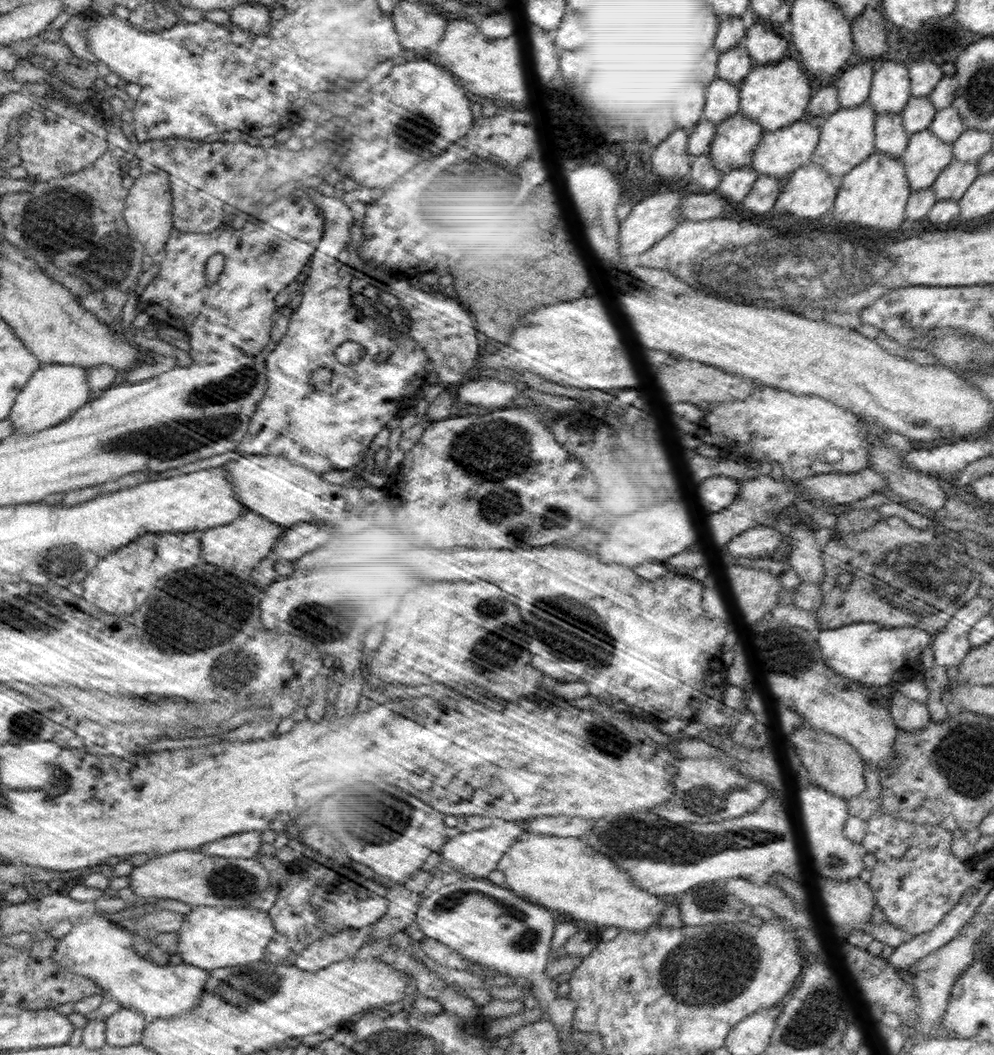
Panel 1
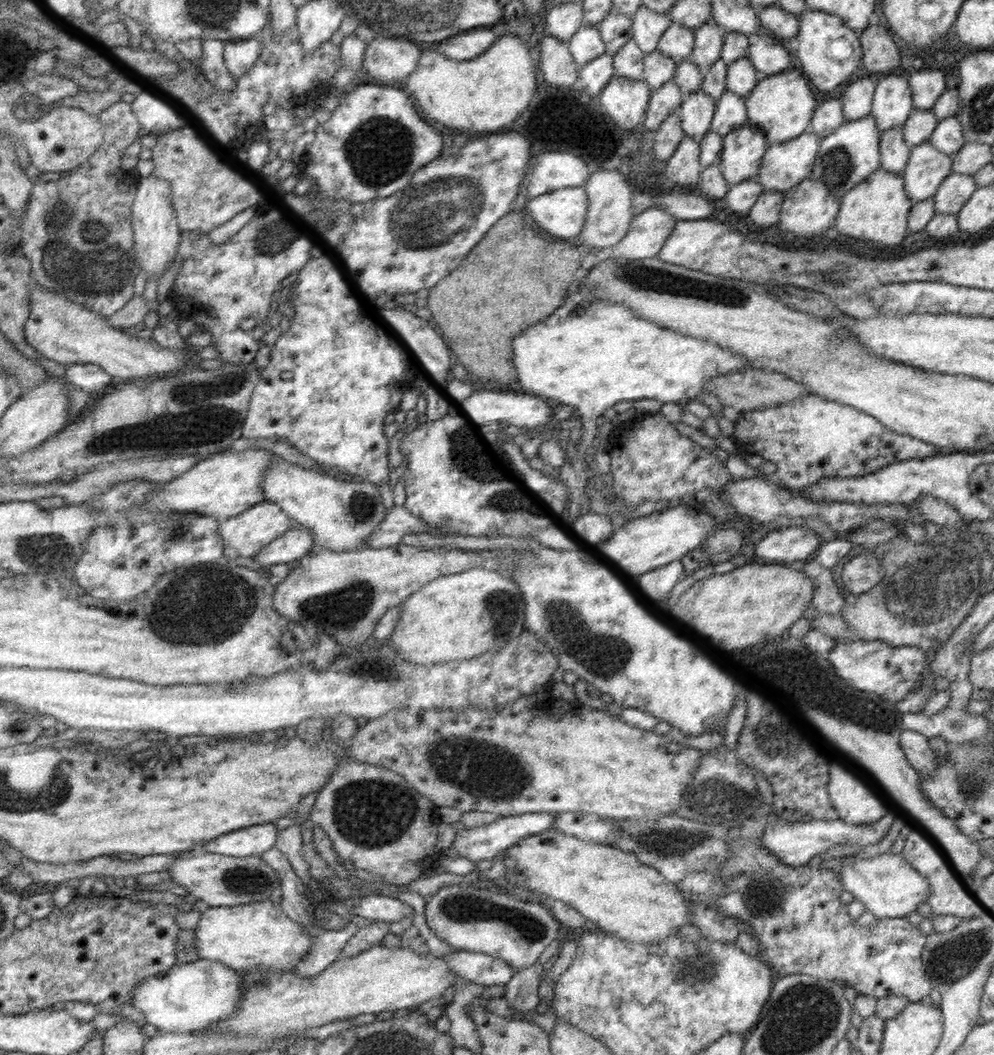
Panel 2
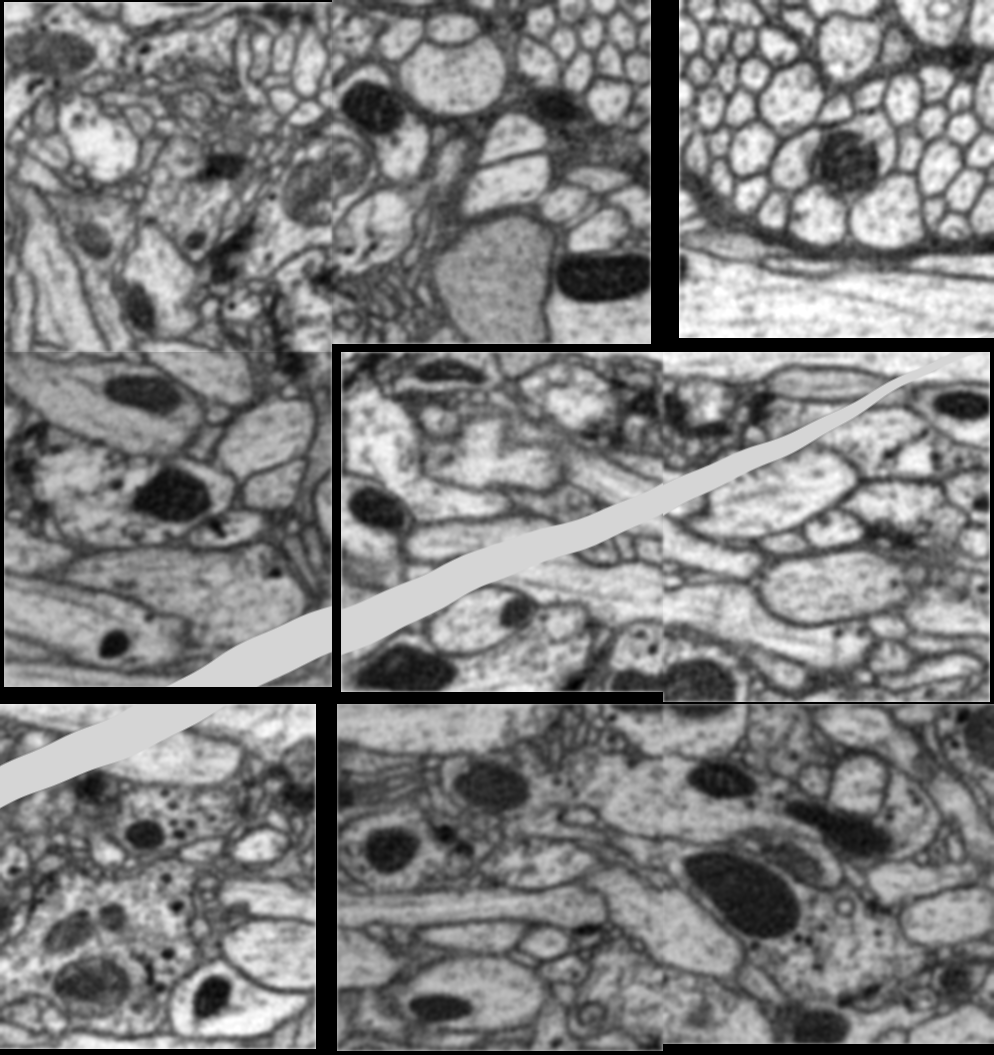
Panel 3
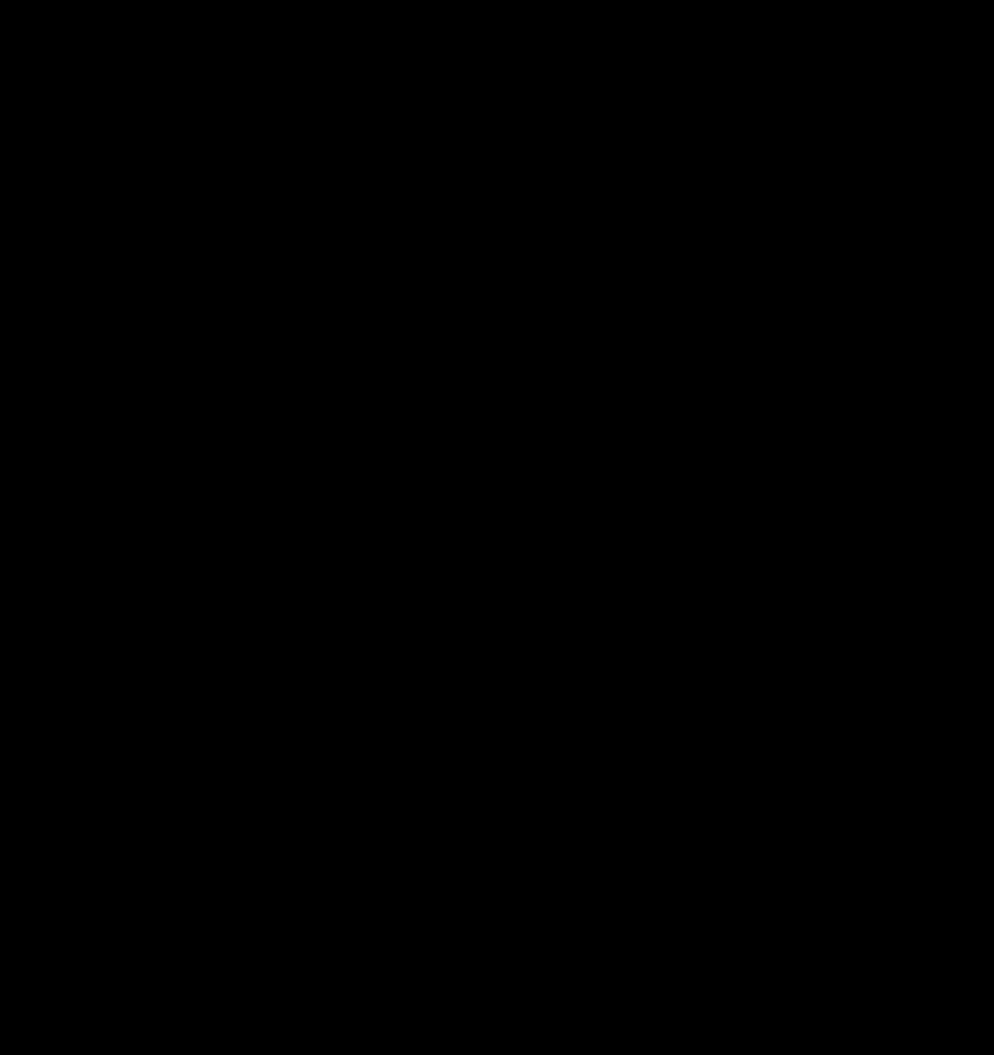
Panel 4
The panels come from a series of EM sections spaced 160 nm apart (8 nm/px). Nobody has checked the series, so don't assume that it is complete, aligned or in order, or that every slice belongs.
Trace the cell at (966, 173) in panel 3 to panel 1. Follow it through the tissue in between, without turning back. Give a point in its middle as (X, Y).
(952, 182)

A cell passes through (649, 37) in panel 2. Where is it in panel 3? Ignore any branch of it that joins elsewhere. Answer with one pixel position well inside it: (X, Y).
(621, 30)

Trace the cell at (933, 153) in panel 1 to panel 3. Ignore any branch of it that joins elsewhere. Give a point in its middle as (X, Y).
(941, 161)

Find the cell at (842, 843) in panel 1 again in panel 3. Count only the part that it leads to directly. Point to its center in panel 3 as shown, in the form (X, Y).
(857, 786)

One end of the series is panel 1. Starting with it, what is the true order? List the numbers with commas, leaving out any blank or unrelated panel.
1, 2, 3

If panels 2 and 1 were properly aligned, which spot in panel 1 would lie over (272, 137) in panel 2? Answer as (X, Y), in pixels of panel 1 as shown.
(304, 115)

